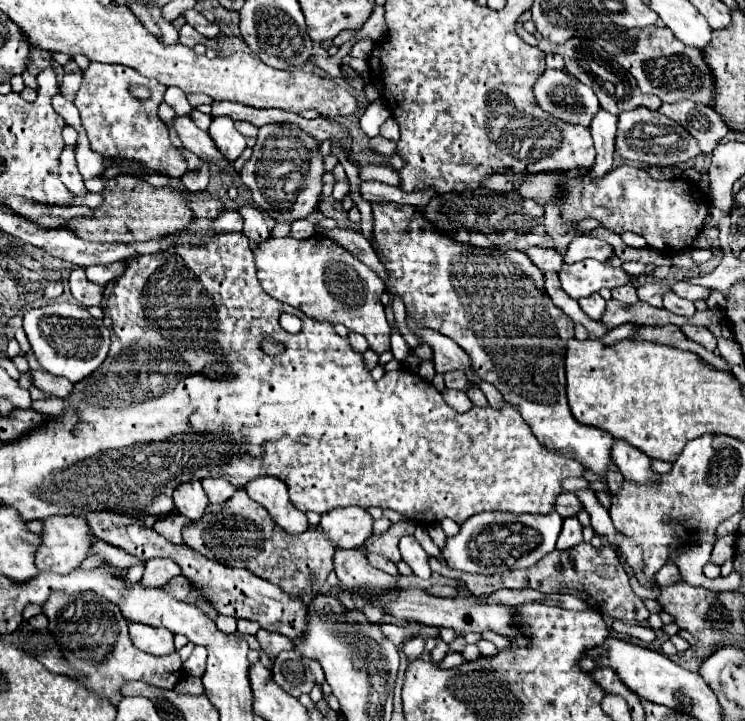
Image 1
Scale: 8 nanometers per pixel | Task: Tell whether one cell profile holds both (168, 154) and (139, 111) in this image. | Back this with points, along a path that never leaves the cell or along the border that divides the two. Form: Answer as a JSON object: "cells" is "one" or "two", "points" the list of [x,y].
{"cells":"one","points":[[152,136]]}

